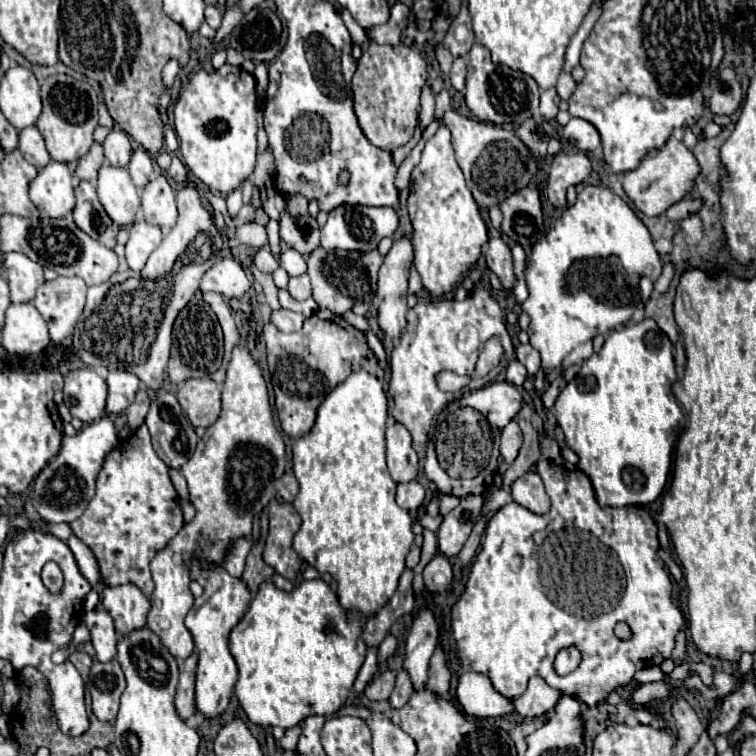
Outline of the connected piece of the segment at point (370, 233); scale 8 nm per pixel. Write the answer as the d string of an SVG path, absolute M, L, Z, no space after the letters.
M338 206L328 214L328 222L322 228L322 248L326 250L356 250L372 252L378 248L384 236L392 236L398 228L398 214L394 208L370 208L370 206Z

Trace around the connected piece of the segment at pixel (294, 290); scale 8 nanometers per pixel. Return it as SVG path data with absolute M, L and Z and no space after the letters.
M302 274L298 278L290 278L288 282L288 292L292 298L296 300L306 300L306 298L312 298L312 292L310 292L310 276L308 274Z

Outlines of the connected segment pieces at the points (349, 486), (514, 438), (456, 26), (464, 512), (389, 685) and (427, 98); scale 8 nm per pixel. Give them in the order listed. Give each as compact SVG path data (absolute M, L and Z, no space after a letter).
M360 370L350 374L326 396L318 408L314 428L306 436L298 438L292 448L294 474L300 484L294 508L302 518L292 548L306 564L336 580L336 594L342 608L358 610L364 618L374 616L392 598L398 588L398 578L406 568L406 556L414 544L410 514L396 504L396 482L390 478L386 468L386 418L388 400L382 390L382 382Z
M512 420L504 430L502 430L502 438L500 438L500 454L503 457L503 463L499 466L495 476L495 484L499 483L498 478L502 478L504 472L514 462L514 458L518 456L518 450L522 446L522 430L516 424L516 420Z
M464 2L460 14L450 24L450 30L444 38L444 46L450 50L450 54L454 58L468 58L468 52L474 42L476 42L476 38L474 38L470 14L468 14L468 4Z
M466 496L460 504L448 512L438 528L438 550L444 556L456 556L466 538L472 532L472 526L480 518L482 510L482 496Z
M386 670L380 674L380 678L372 680L372 684L364 690L364 694L370 700L388 700L390 692L394 690L394 680L396 680L396 670Z
M430 86L424 88L422 92L422 110L420 110L420 124L426 128L432 122L434 116L434 94L430 90Z

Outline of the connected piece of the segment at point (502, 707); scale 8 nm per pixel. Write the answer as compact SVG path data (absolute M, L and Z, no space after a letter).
M466 672L458 680L456 698L466 714L472 716L504 716L508 712L514 712L512 700L506 700L500 692L494 690L488 676L482 676L480 672Z

